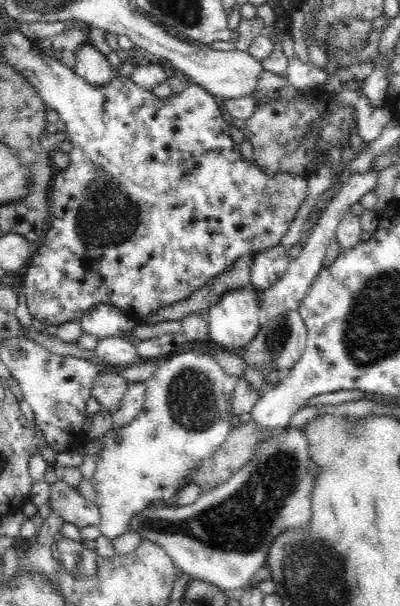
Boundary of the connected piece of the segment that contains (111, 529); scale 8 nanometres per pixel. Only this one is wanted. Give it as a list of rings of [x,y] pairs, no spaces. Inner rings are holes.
[[[184,348],[182,351],[178,351],[177,355],[168,355],[163,357],[160,362],[158,362],[156,368],[152,375],[145,381],[146,382],[146,397],[145,405],[140,410],[140,413],[128,423],[125,427],[112,427],[110,431],[102,436],[97,442],[101,444],[100,458],[97,461],[97,469],[94,473],[94,478],[92,484],[94,490],[96,490],[95,503],[96,506],[100,506],[100,523],[98,523],[98,528],[102,535],[108,537],[109,540],[116,539],[119,535],[126,533],[128,529],[128,524],[130,523],[131,517],[135,516],[137,513],[143,511],[144,508],[151,507],[157,500],[166,507],[176,508],[178,505],[174,504],[174,496],[180,491],[180,479],[186,479],[188,475],[200,465],[200,462],[204,459],[208,459],[214,455],[216,449],[220,448],[228,438],[231,431],[231,421],[233,417],[233,411],[231,410],[232,396],[235,390],[235,385],[238,376],[228,375],[219,363],[208,355],[208,353],[194,352],[193,350]]]

